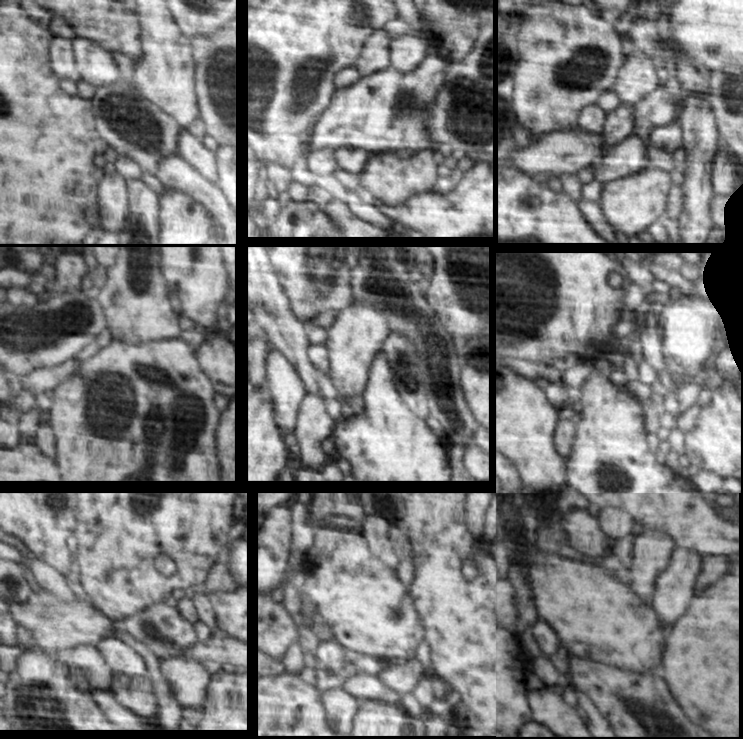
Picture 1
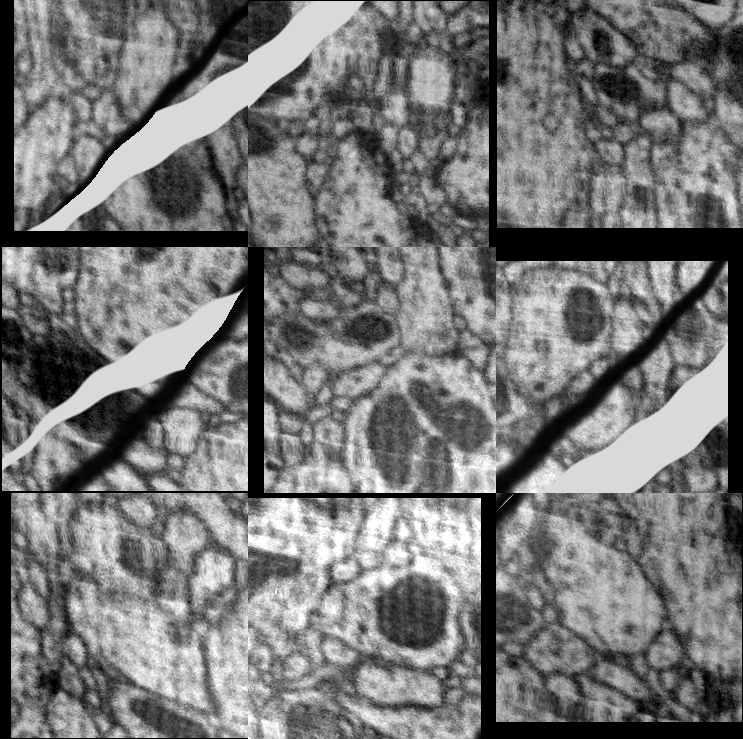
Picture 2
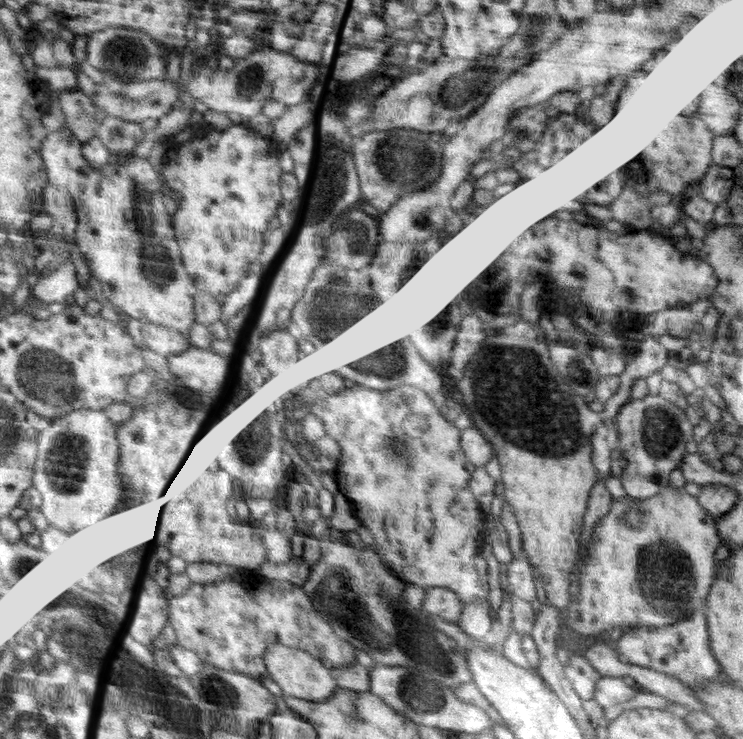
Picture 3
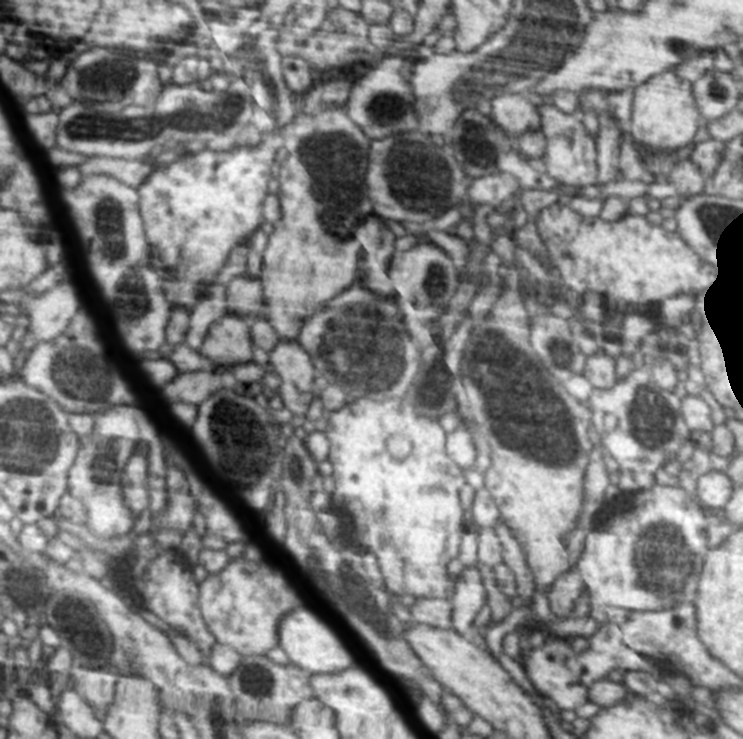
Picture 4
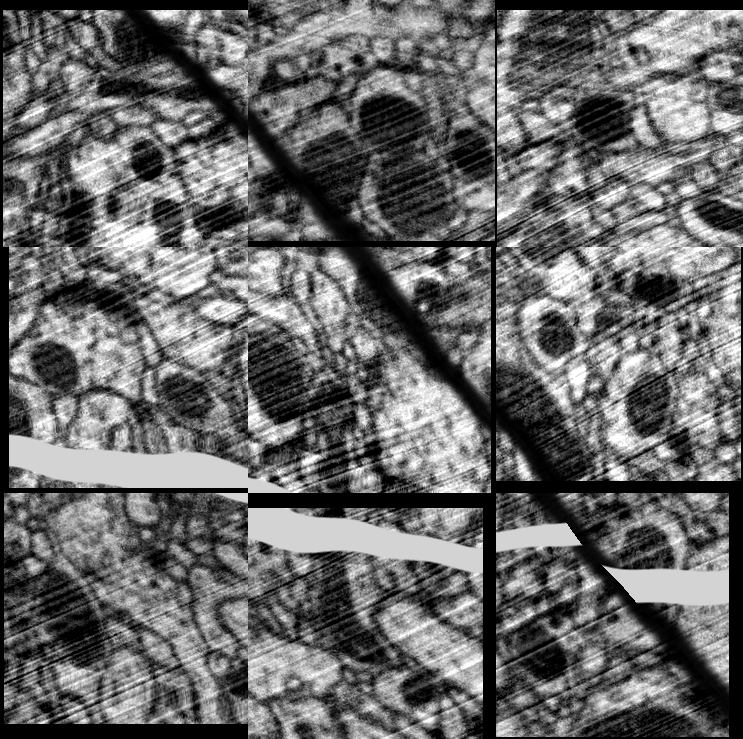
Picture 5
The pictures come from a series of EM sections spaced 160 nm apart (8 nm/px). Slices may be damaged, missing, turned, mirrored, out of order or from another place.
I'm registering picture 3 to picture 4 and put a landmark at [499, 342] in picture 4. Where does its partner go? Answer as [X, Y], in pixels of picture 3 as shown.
[514, 358]

